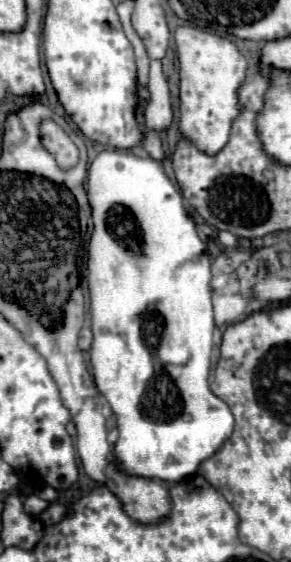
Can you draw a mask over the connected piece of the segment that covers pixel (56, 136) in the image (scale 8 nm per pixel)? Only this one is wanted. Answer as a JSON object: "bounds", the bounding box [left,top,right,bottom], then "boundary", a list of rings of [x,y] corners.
{"bounds":[40,121,78,169],"boundary":[[[44,121],[40,135],[44,147],[54,155],[56,163],[62,169],[70,169],[78,163],[78,147],[72,143],[72,139],[60,125],[56,125],[54,121]]]}

